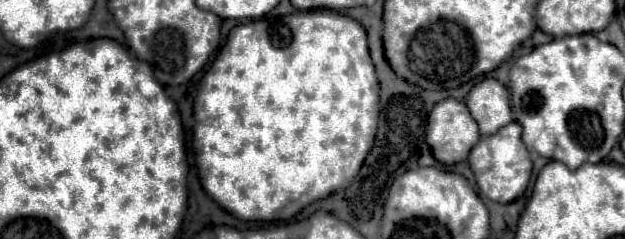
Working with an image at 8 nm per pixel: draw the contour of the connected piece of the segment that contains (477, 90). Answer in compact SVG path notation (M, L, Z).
M483 79L467 95L467 107L483 135L497 133L513 121L509 93L497 79Z

